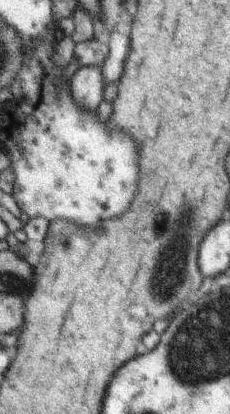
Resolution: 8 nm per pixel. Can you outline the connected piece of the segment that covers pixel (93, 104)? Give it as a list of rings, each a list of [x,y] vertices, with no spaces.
[[[98,66],[79,67],[70,78],[72,102],[81,111],[95,111],[104,94],[101,68]]]

